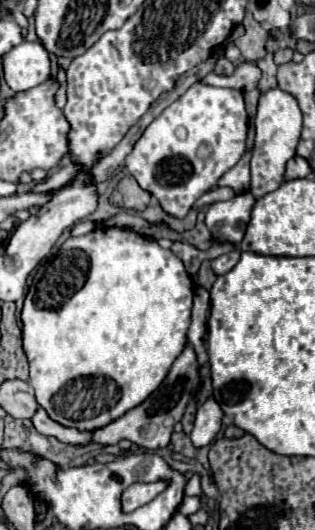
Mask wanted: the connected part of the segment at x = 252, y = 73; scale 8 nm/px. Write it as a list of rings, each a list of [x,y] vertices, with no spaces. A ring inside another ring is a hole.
[[[239,62],[231,76],[217,76],[215,72],[211,72],[201,82],[209,86],[223,86],[235,90],[253,90],[259,78],[261,78],[261,70],[253,62]]]

